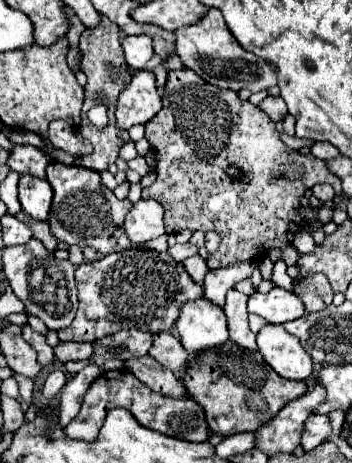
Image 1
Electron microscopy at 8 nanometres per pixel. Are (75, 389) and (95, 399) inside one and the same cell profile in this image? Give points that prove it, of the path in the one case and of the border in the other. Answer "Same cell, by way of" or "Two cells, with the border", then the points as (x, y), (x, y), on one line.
Two cells, with the border (64, 428), (79, 414), (84, 396), (89, 390), (91, 383), (94, 383), (95, 379), (98, 379), (104, 372)

